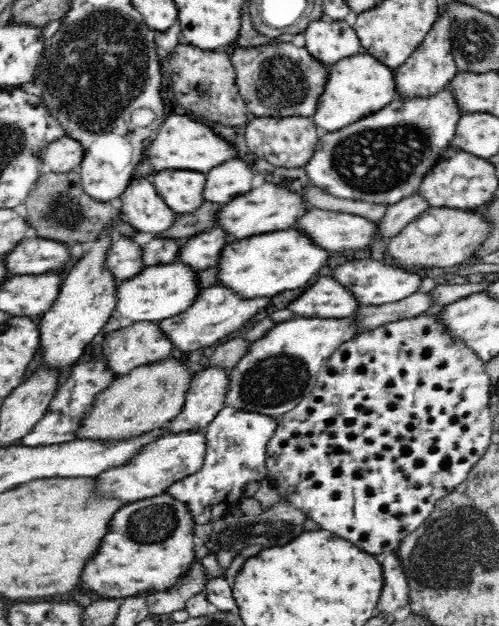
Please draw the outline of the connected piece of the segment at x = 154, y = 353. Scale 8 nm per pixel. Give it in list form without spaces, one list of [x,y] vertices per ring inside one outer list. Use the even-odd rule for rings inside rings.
[[[158,321],[125,323],[121,329],[110,332],[102,344],[102,356],[105,356],[105,361],[109,362],[108,367],[118,377],[129,374],[140,366],[168,359],[172,350],[174,350],[174,343]]]

